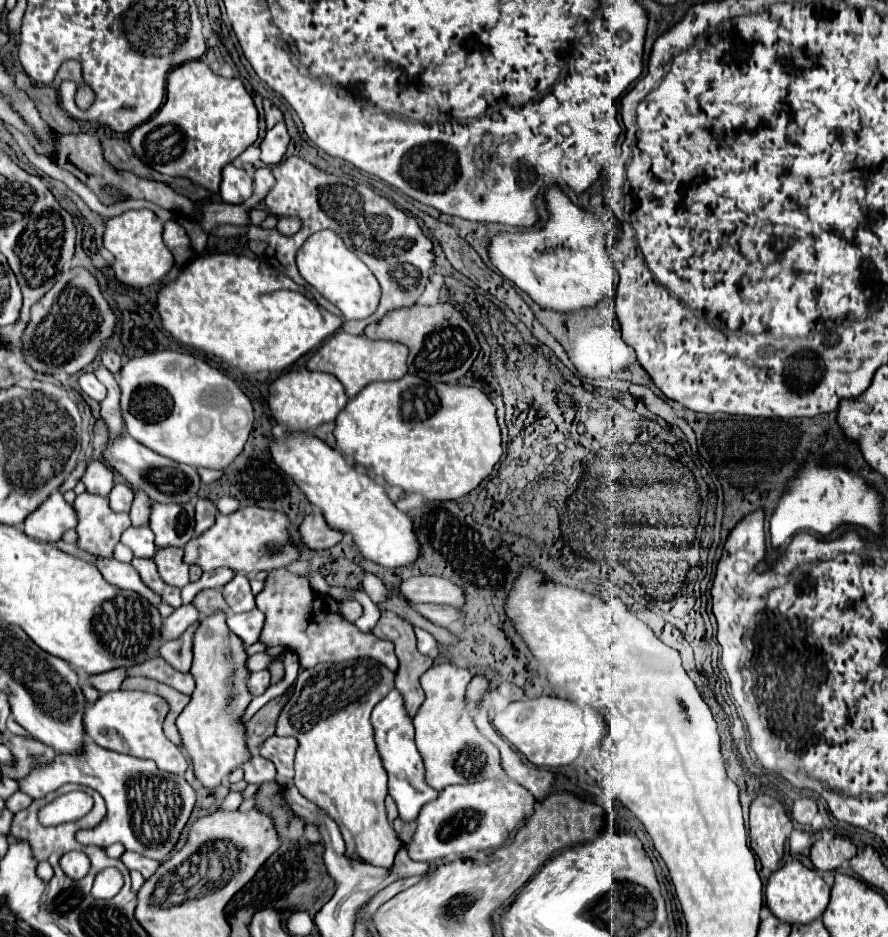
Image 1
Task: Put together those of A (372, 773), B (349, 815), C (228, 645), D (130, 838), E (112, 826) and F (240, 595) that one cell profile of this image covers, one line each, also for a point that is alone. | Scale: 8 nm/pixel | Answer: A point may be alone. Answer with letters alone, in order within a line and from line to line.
A B
C
D E
F

